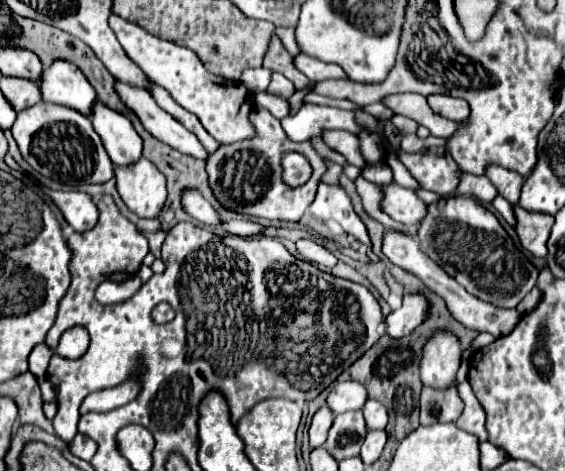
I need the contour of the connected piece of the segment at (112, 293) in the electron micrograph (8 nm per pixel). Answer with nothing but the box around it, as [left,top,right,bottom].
[96,281,142,305]

